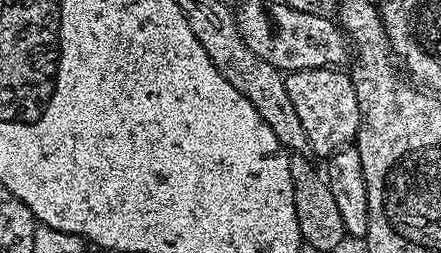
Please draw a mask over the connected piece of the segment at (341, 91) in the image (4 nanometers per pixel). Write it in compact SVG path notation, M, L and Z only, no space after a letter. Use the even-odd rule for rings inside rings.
M311 68L289 72L284 77L286 94L290 94L290 103L302 121L302 130L308 135L309 149L317 152L321 158L333 156L339 148L347 148L356 139L356 131L360 129L358 114L358 94L354 94L354 82L347 71L340 68Z

